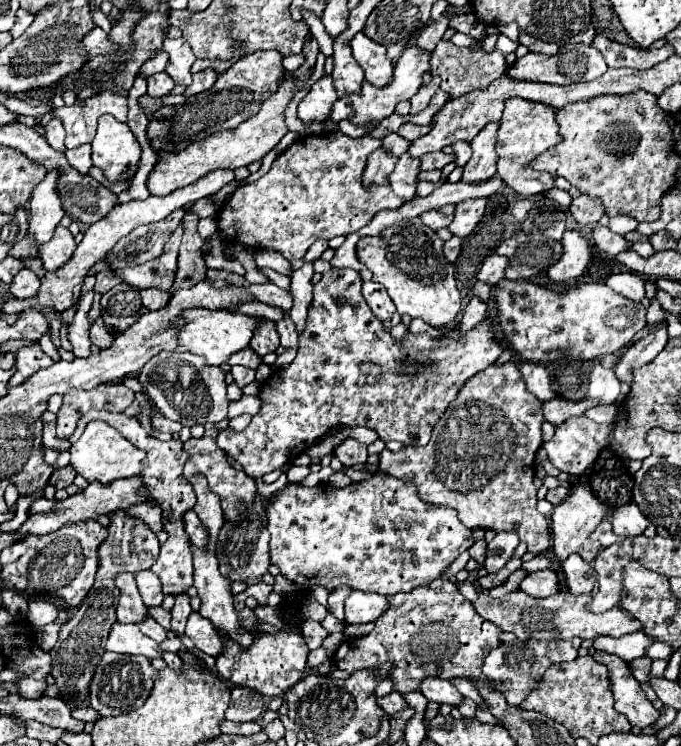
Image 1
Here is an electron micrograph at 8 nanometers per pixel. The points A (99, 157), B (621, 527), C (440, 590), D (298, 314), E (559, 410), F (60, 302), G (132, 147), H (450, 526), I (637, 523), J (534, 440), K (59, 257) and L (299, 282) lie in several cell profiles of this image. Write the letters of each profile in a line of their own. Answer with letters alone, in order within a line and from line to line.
A G
B I
C
D L
E
F
H
J
K

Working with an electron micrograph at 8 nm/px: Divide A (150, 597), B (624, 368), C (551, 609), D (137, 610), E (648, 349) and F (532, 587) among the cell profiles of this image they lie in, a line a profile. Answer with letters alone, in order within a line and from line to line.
A
B E
C
D
F

